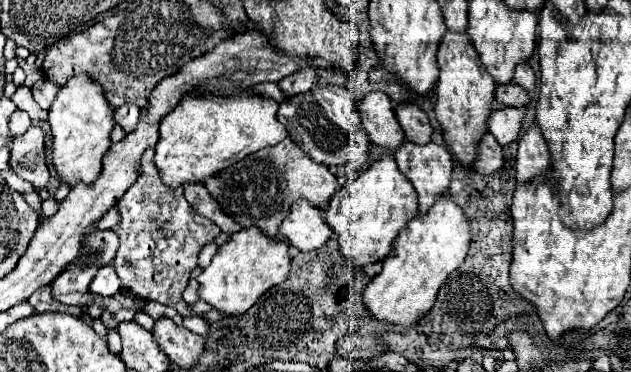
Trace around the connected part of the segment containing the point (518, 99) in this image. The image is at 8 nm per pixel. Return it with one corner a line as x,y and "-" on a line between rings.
500,85
496,87
496,101
506,107
526,107
530,103
530,95
520,85

